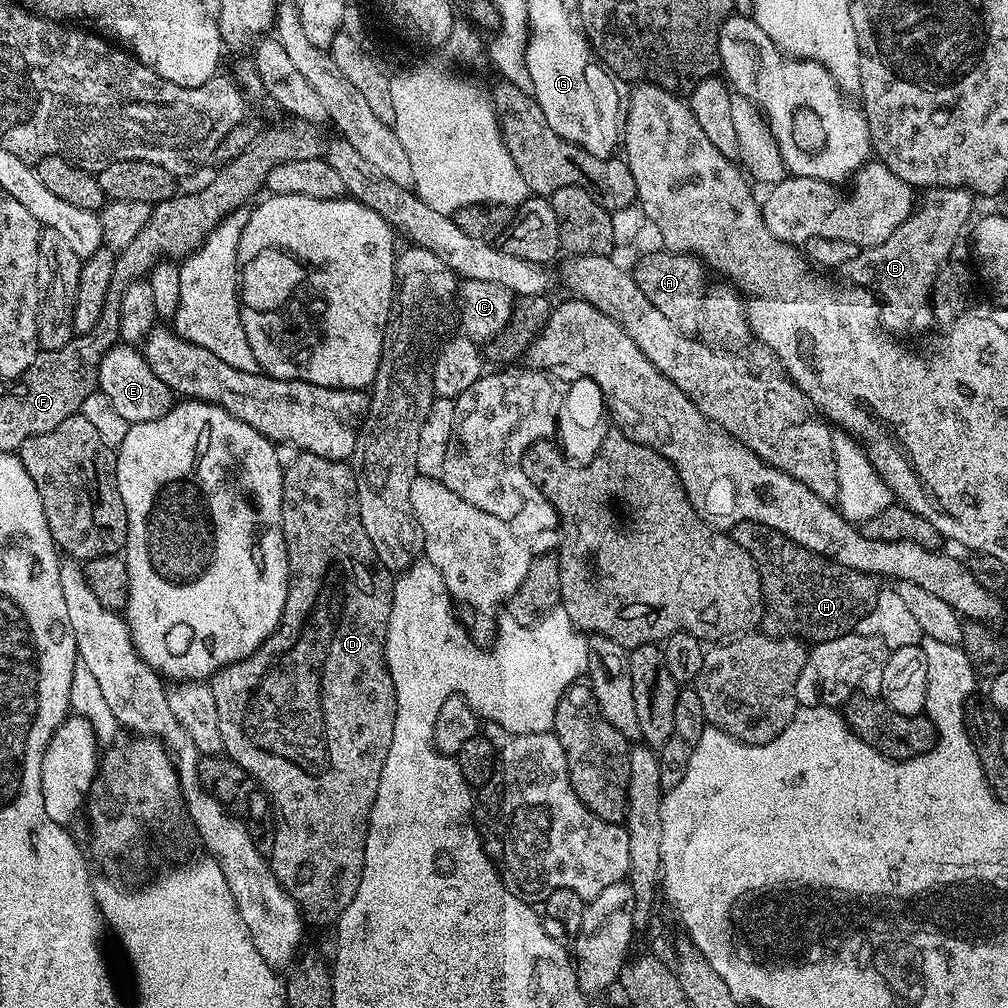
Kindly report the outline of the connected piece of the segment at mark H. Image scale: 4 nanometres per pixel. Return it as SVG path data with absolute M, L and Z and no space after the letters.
M753 520L738 522L730 530L730 535L734 542L738 542L738 546L742 546L742 550L746 550L746 554L750 554L758 570L764 599L764 617L760 620L759 627L765 636L795 636L797 640L812 644L842 638L855 633L858 622L874 609L874 604L878 601L882 588L877 577L842 566L838 561L818 554L814 550L806 550L806 546L786 538L786 534L762 522Z

